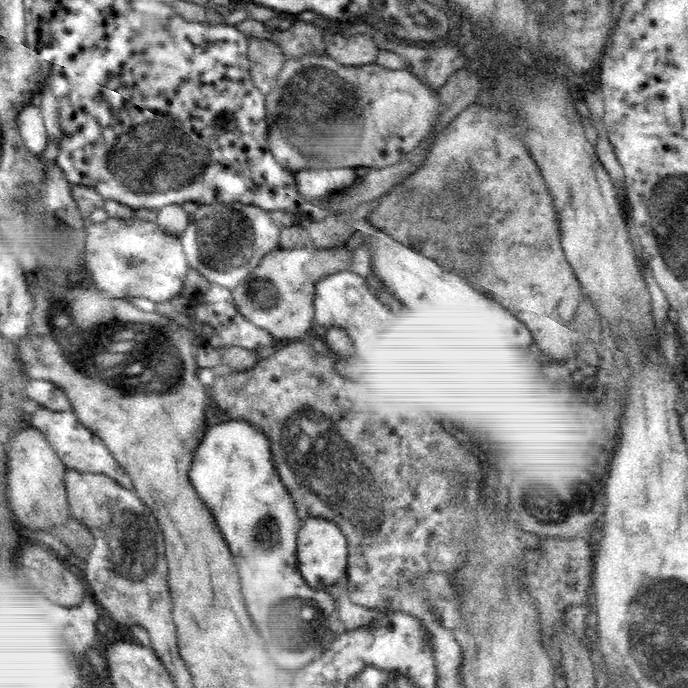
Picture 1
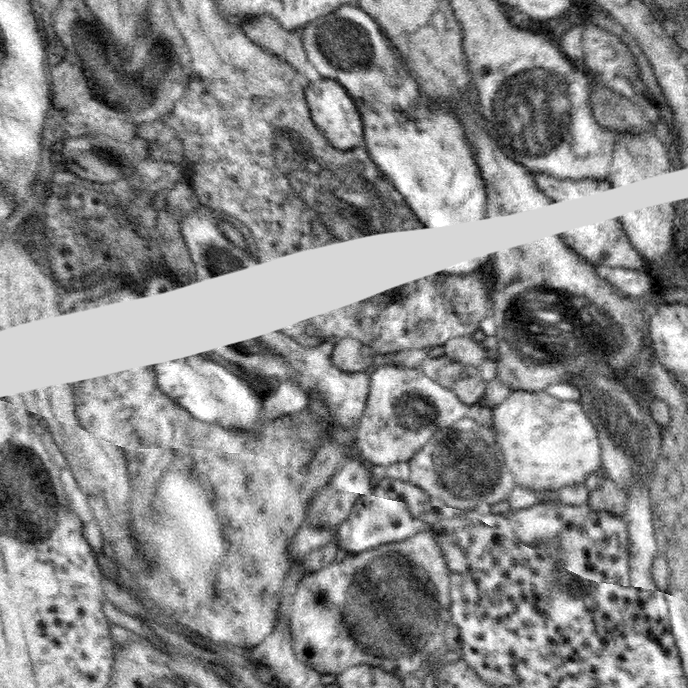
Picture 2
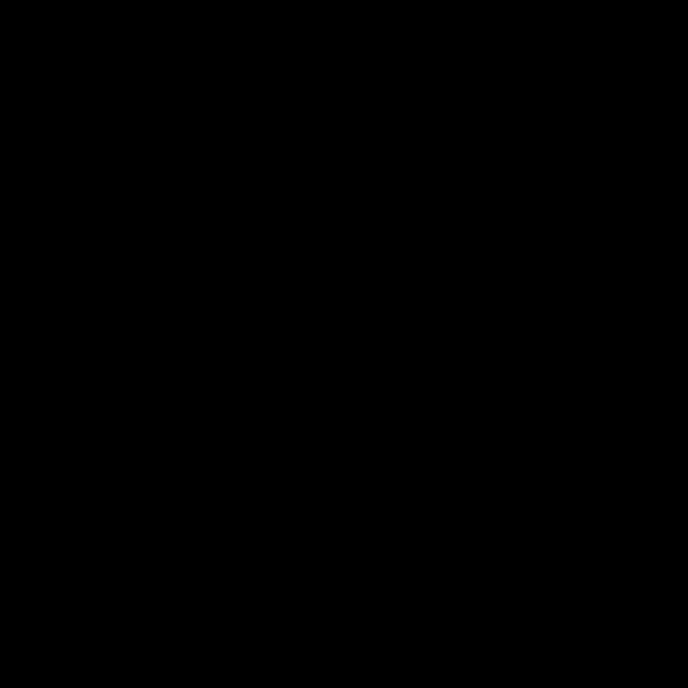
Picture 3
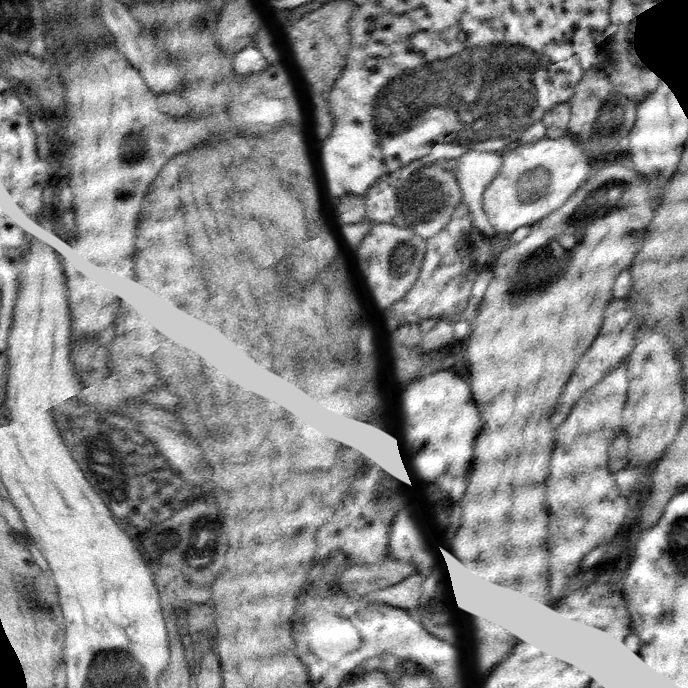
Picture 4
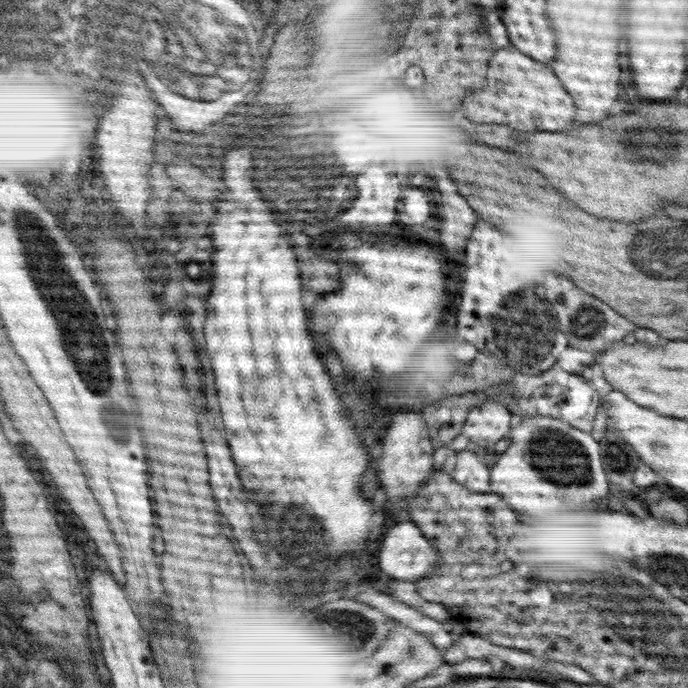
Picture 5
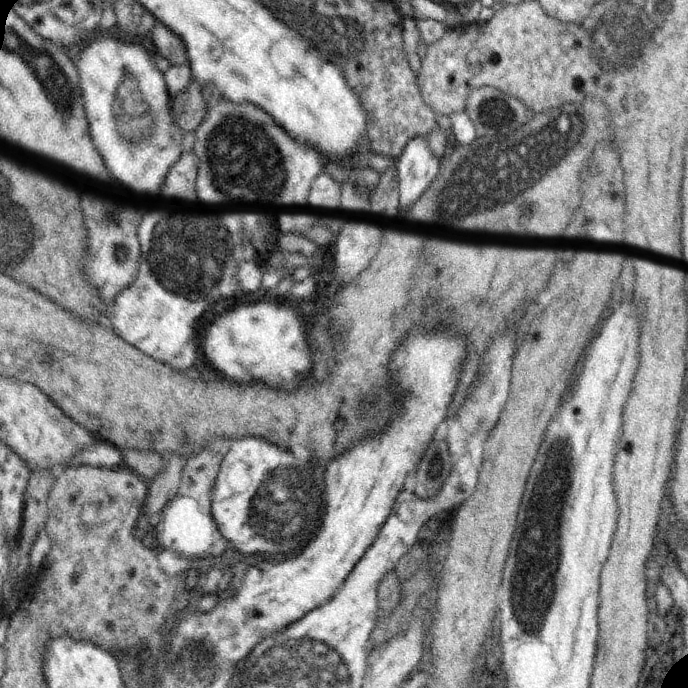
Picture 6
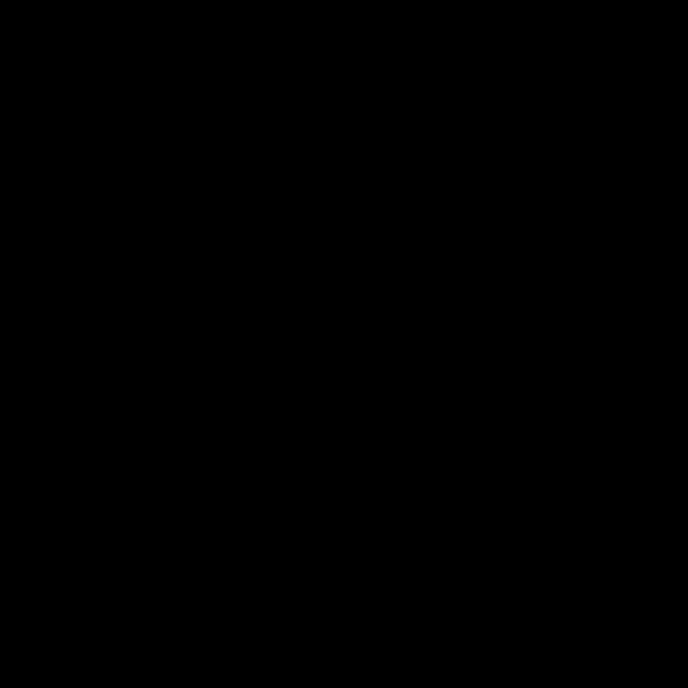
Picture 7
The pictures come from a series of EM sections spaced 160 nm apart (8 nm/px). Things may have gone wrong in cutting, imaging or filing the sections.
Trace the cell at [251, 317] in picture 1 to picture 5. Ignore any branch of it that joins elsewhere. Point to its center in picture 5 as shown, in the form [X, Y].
[487, 425]

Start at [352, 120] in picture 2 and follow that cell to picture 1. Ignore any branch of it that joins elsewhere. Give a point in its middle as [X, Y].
[321, 552]

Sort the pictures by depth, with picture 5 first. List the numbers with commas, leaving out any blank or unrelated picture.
5, 6, 4, 1, 2

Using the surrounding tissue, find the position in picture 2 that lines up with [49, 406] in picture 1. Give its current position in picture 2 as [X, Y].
[625, 269]

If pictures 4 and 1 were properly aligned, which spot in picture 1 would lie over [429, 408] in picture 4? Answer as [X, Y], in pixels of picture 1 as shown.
[245, 436]

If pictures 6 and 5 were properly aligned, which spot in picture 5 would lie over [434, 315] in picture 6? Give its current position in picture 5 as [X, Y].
[278, 408]

